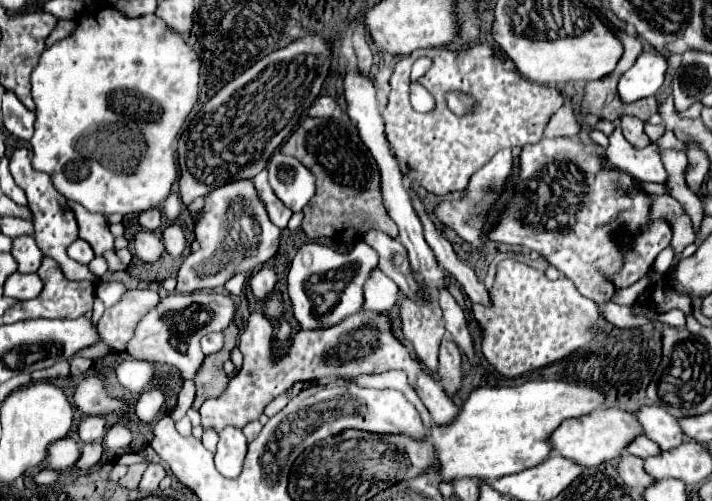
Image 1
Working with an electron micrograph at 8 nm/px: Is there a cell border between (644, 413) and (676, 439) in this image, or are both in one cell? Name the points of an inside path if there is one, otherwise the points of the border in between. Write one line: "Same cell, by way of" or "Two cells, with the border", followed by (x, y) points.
Same cell, by way of (674, 441)

